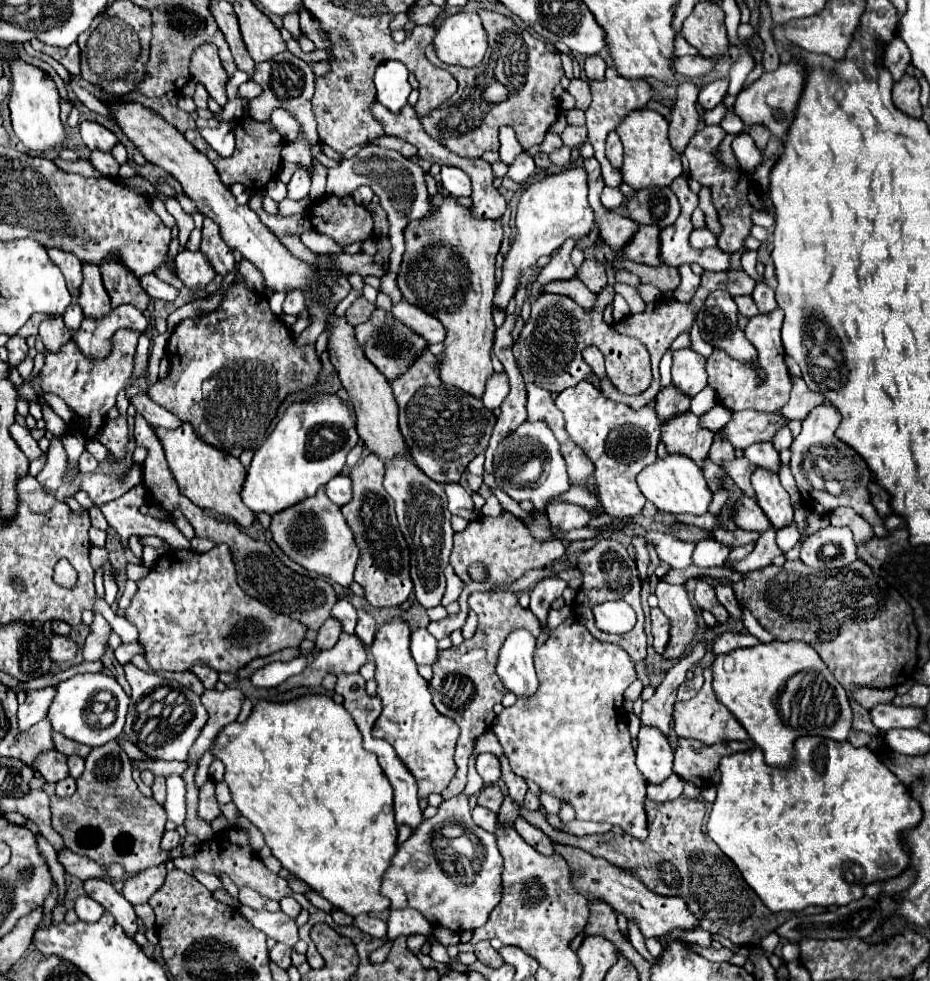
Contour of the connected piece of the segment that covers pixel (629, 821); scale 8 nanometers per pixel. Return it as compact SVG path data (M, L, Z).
M566 619L552 631L548 641L536 649L534 665L540 679L538 693L532 699L518 699L512 707L506 707L492 725L512 771L538 783L552 797L570 801L576 819L604 821L618 825L624 833L640 841L646 839L646 779L634 763L634 747L630 743L622 697L626 687L636 681L634 663L628 659L628 653L612 643L598 641L584 625L576 623L576 619Z

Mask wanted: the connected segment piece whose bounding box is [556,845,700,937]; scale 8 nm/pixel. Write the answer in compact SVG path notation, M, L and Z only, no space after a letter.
M556 845L556 853L564 855L564 859L568 861L570 867L576 867L576 871L580 869L582 875L576 875L576 891L578 893L586 895L586 899L604 899L604 901L608 901L608 905L614 911L624 913L626 917L634 917L636 923L640 925L644 937L664 937L674 929L692 931L692 929L696 929L700 925L700 921L686 907L682 897L656 895L636 875L630 875L628 871L608 863L606 859L596 859L596 857L588 855L586 851L578 849L578 847Z

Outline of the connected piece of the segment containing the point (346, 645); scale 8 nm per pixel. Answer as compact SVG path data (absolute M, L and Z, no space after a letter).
M342 633L338 643L332 649L320 651L304 673L294 675L288 681L284 681L282 685L278 685L274 689L274 693L284 693L294 687L316 687L322 683L322 679L328 673L332 673L332 675L358 673L358 669L366 661L368 661L368 651L366 651L366 645L358 639L358 635Z

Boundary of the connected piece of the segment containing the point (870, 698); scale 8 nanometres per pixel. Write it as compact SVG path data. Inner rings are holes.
M856 689L852 691L852 697L860 701L864 707L876 707L880 703L890 703L896 697L894 689Z

